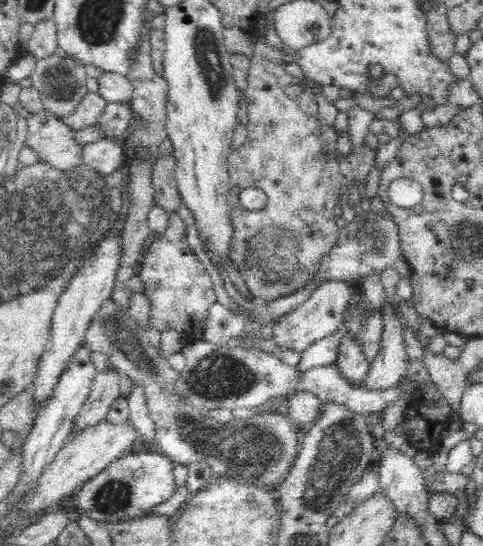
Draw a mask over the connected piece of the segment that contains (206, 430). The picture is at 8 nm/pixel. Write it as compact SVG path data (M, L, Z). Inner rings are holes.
M109 299L95 314L85 334L84 345L106 355L119 372L142 386L149 416L155 422L154 443L160 448L158 452L168 456L176 465L188 466L192 462L206 460L215 478L229 476L236 482L255 483L275 492L300 450L301 433L290 422L289 415L264 413L246 419L233 417L226 425L209 415L202 415L183 402L183 398L177 398L175 384L179 380L179 372L170 367L168 359L159 355L143 332L127 310Z

